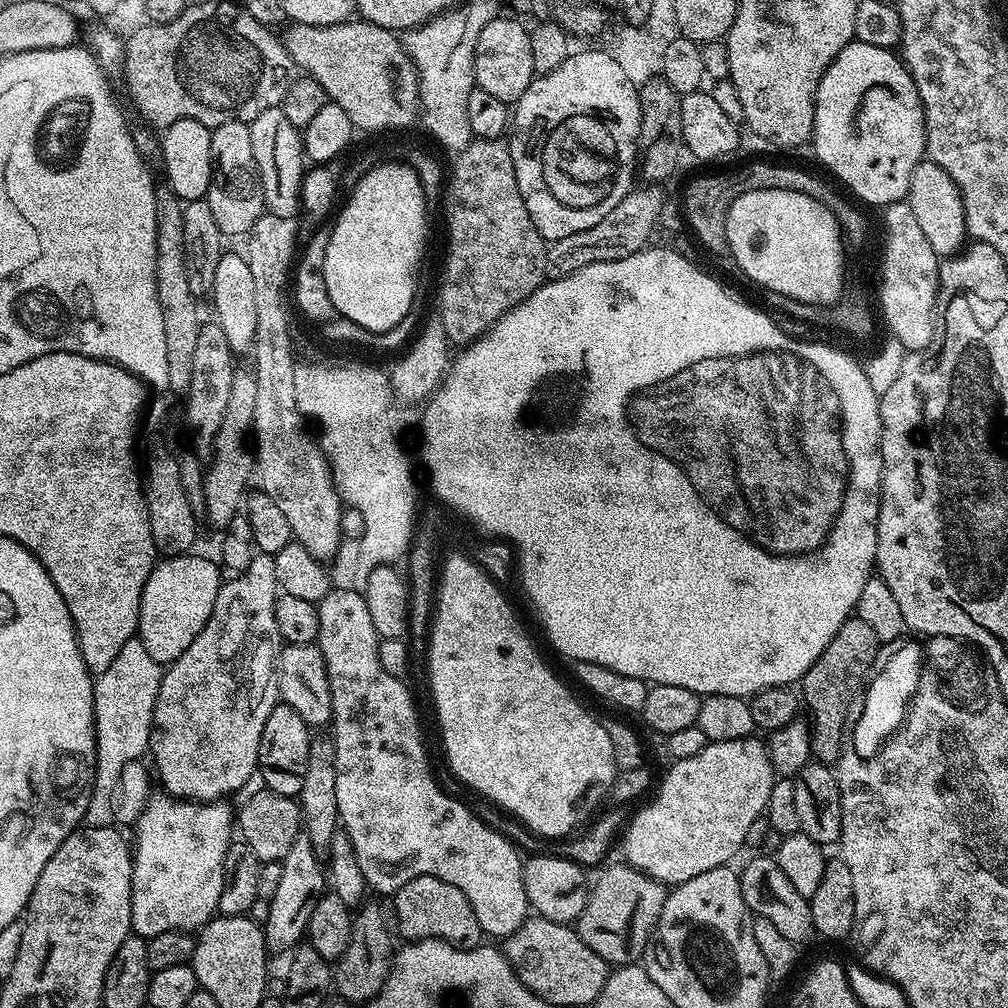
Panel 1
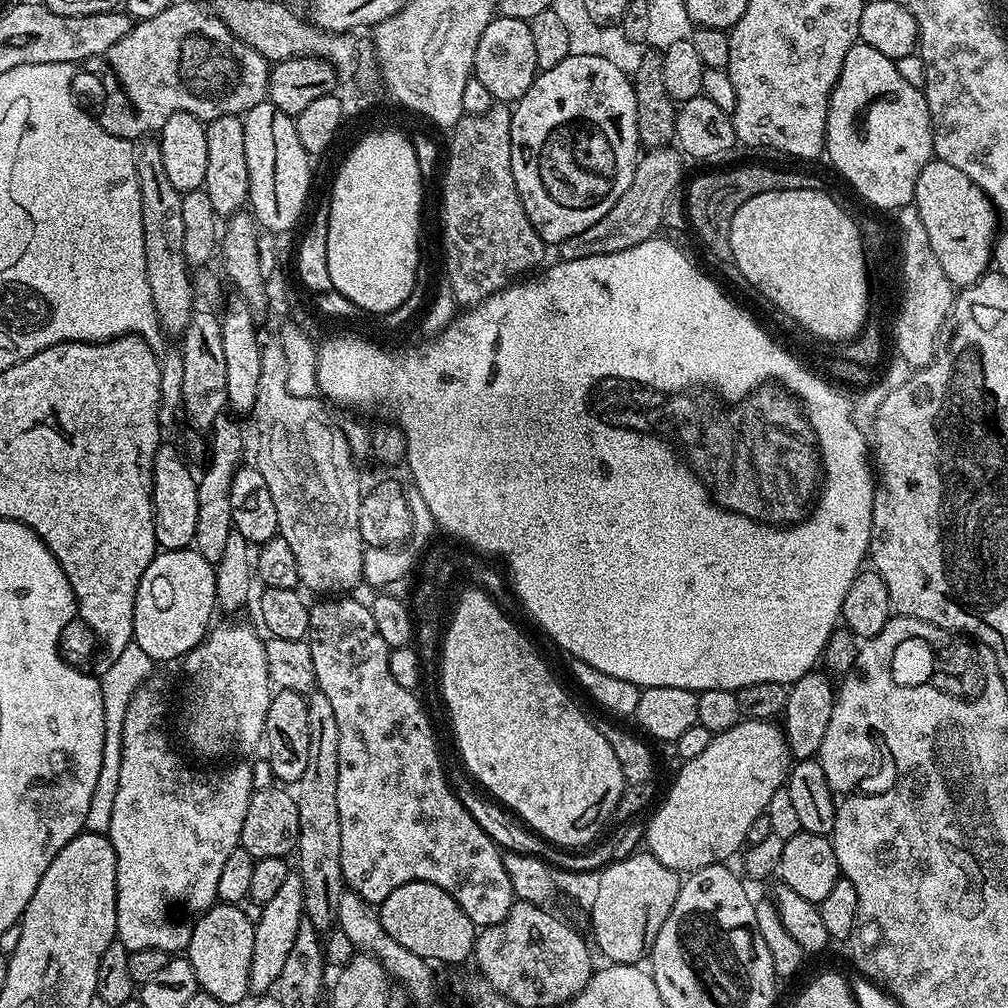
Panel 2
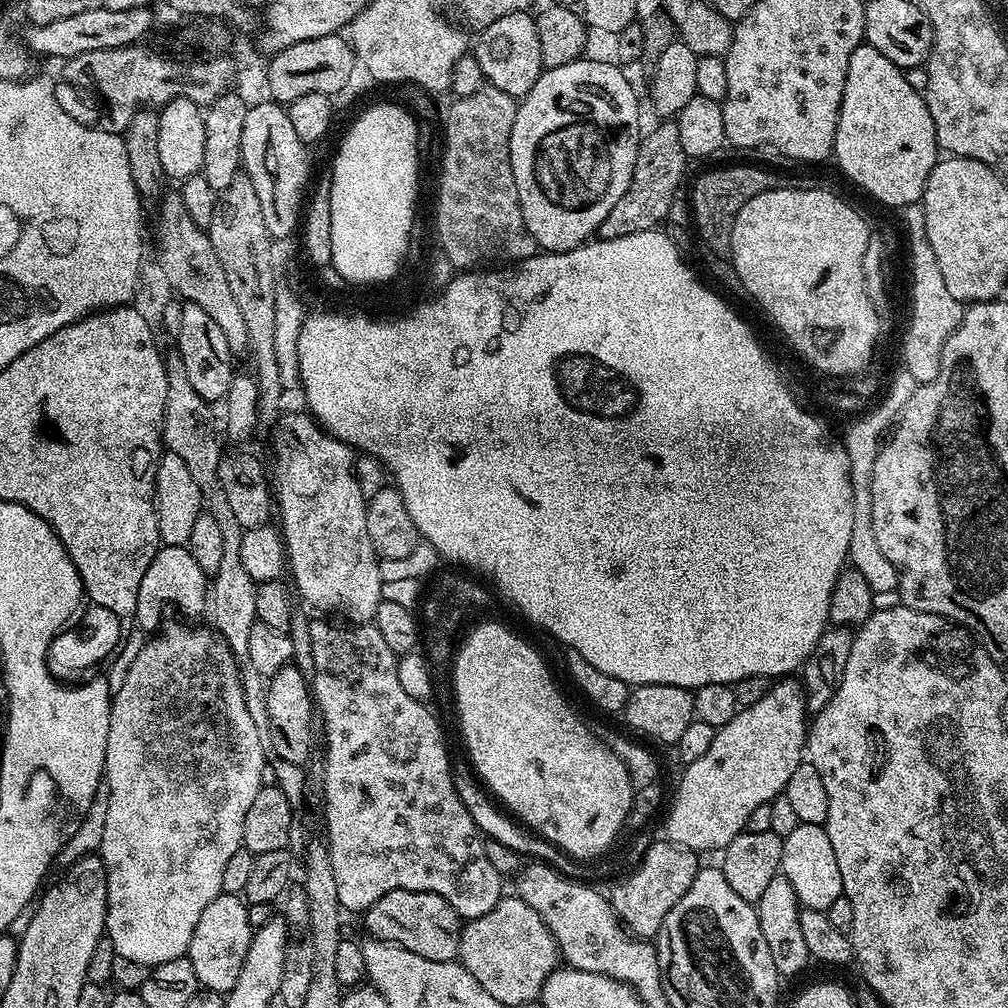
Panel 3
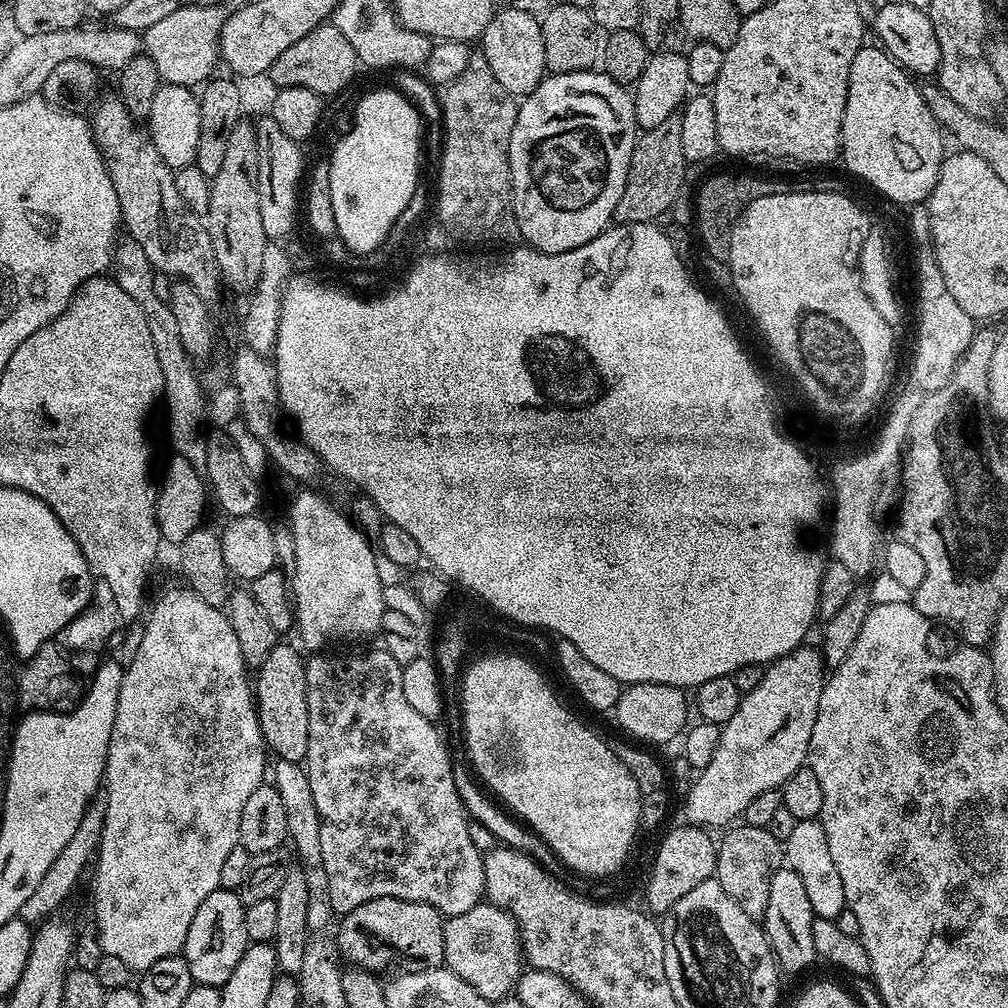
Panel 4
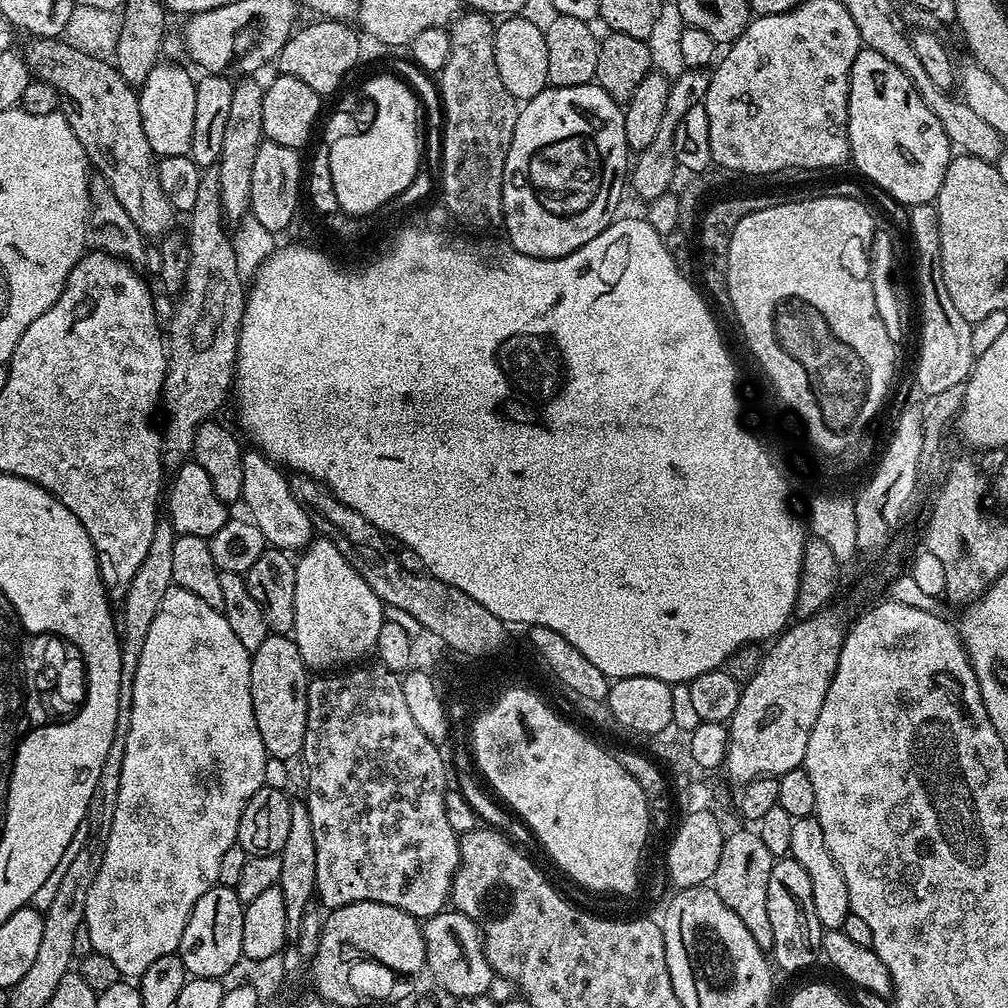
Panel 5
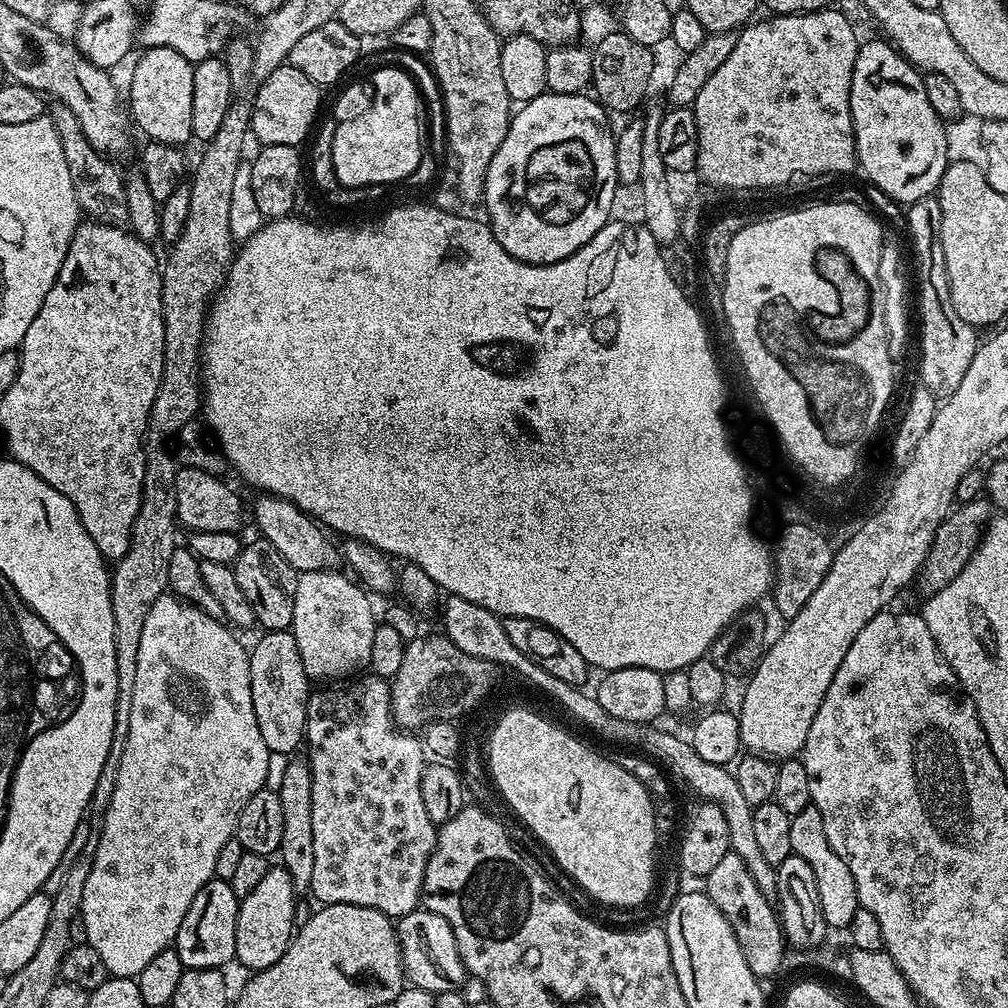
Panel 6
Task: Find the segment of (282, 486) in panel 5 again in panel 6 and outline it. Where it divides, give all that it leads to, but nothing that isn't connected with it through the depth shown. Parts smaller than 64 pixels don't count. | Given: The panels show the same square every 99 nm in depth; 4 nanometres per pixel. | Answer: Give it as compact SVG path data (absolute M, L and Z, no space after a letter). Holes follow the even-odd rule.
M271 494L257 495L256 500L256 528L261 537L270 542L270 546L274 546L274 550L278 550L278 554L282 554L282 558L286 558L286 562L290 562L290 566L296 573L302 572L326 572L336 570L341 567L342 553L338 544L331 540L333 537L317 521L313 520L308 513L303 512L298 506L294 506L288 500L283 500L280 496Z

